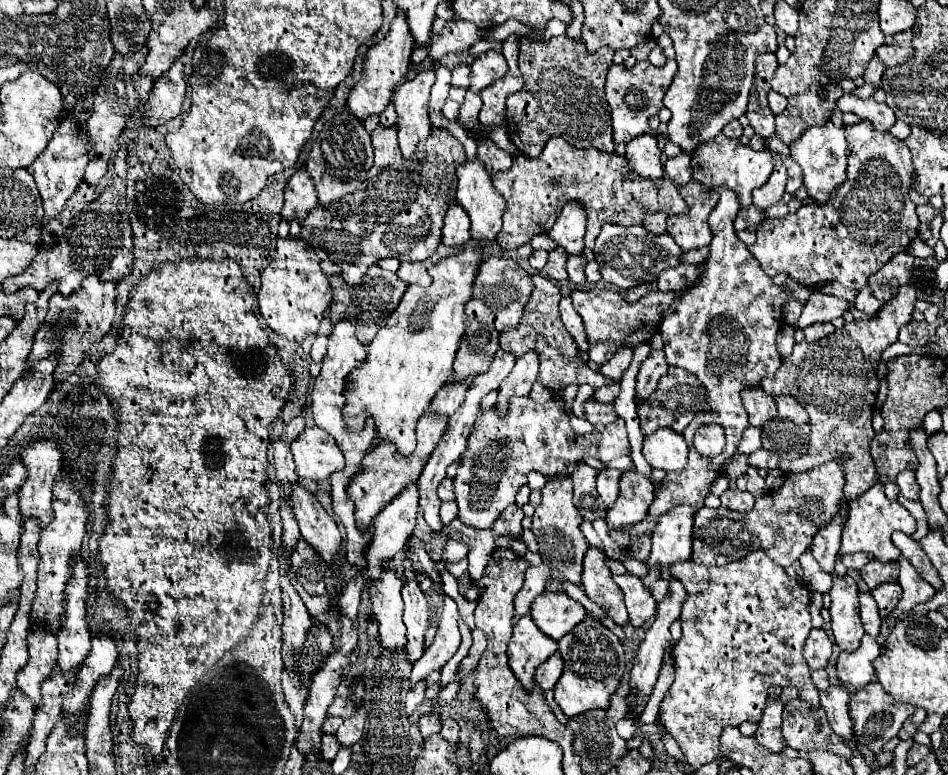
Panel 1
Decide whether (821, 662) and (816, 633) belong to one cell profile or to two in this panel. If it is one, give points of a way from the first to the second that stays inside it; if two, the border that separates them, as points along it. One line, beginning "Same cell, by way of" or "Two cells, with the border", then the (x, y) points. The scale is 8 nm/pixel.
Same cell, by way of (824, 648)

